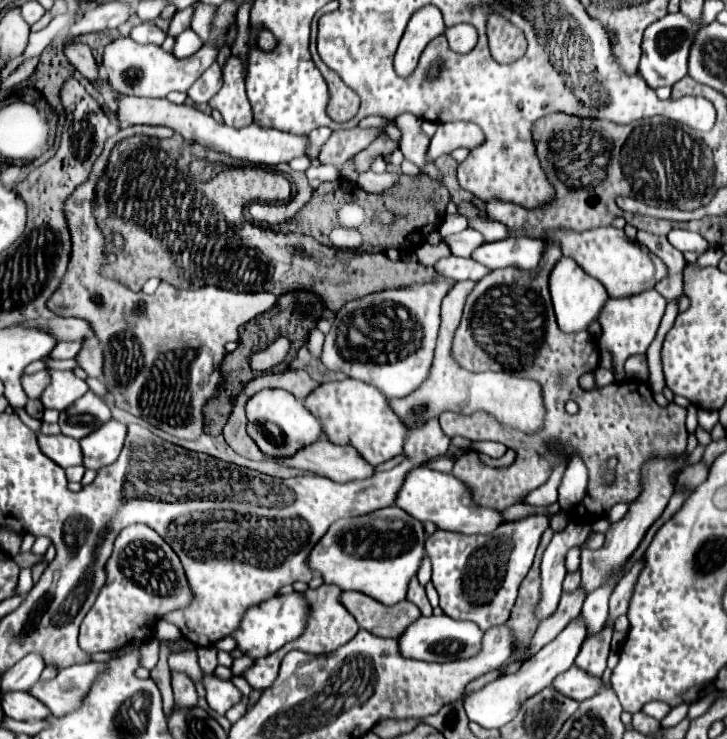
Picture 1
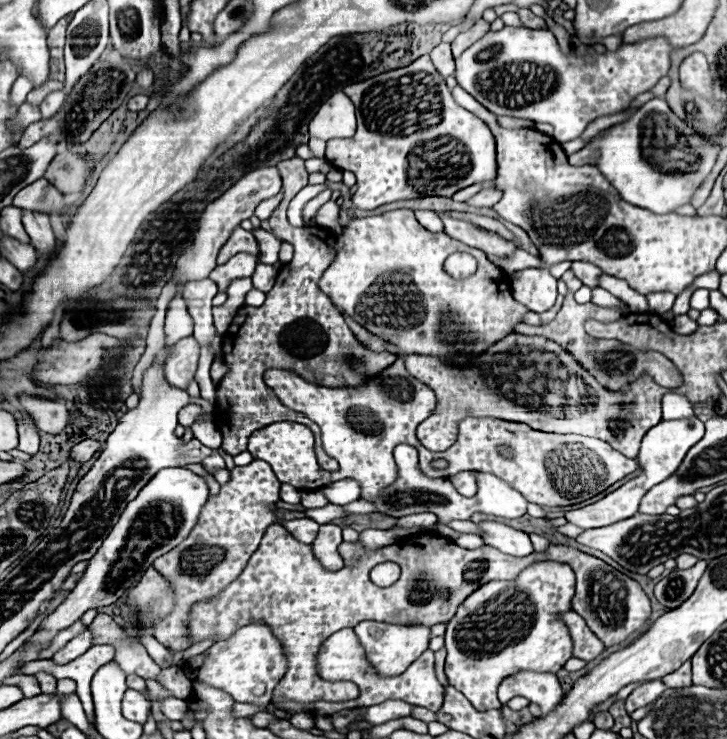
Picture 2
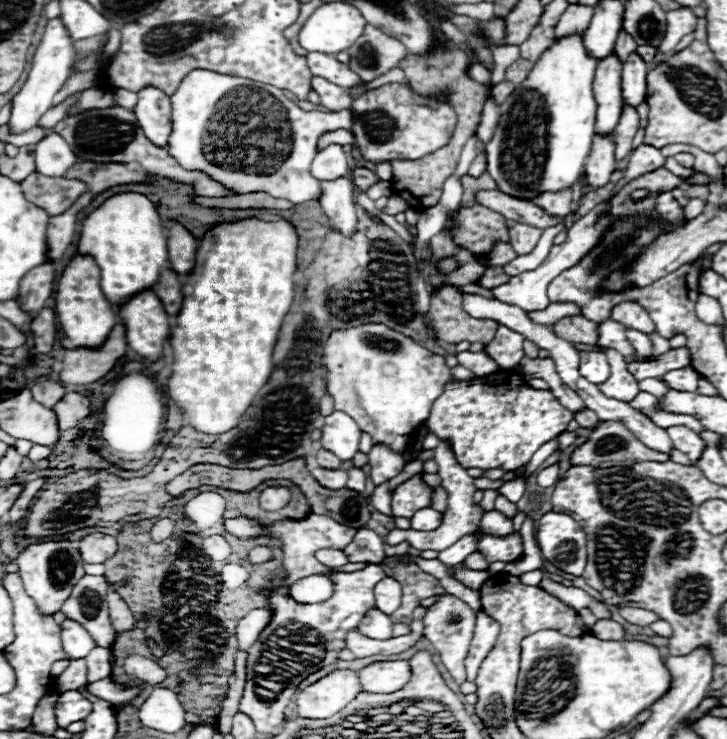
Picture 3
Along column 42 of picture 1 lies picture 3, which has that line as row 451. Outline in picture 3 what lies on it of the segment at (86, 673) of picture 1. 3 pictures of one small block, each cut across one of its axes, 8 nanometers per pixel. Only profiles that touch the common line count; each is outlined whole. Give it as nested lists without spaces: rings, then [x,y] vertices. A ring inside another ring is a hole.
[[[672,426],[666,429],[670,439],[673,442],[673,445],[684,452],[694,464],[700,460],[704,448],[706,448],[706,442],[696,434],[692,432],[690,428],[686,426]]]

